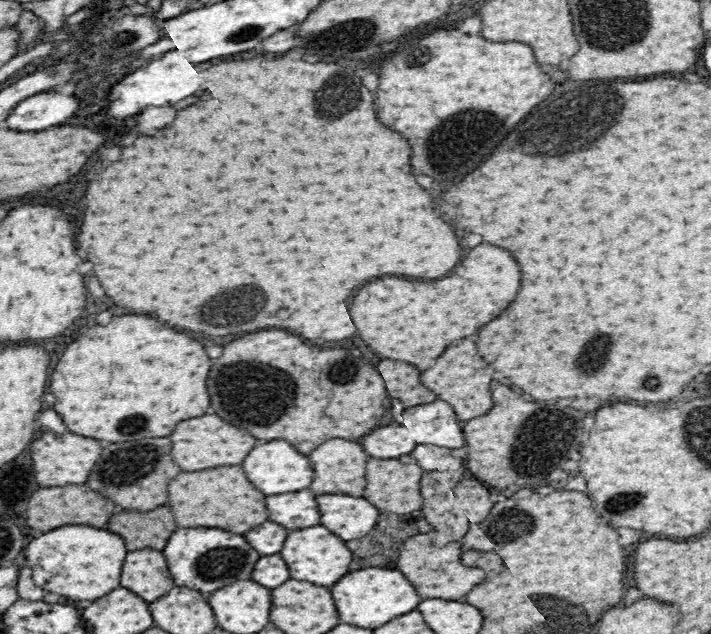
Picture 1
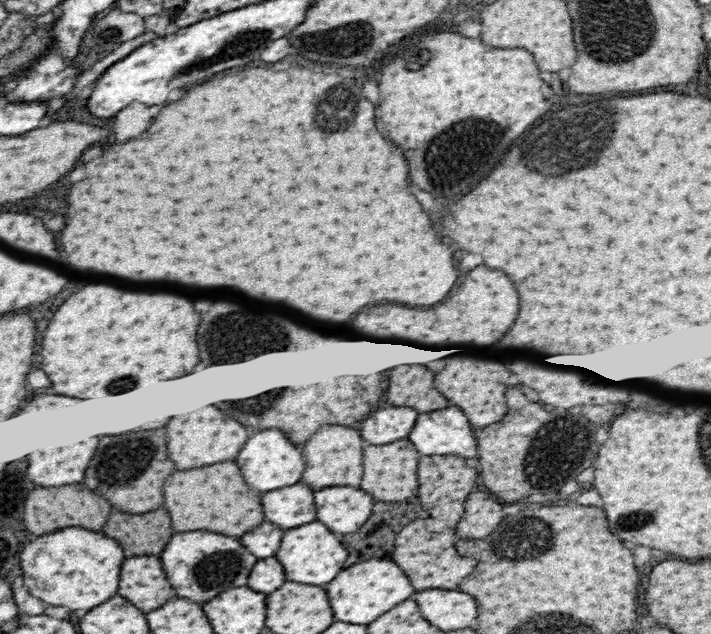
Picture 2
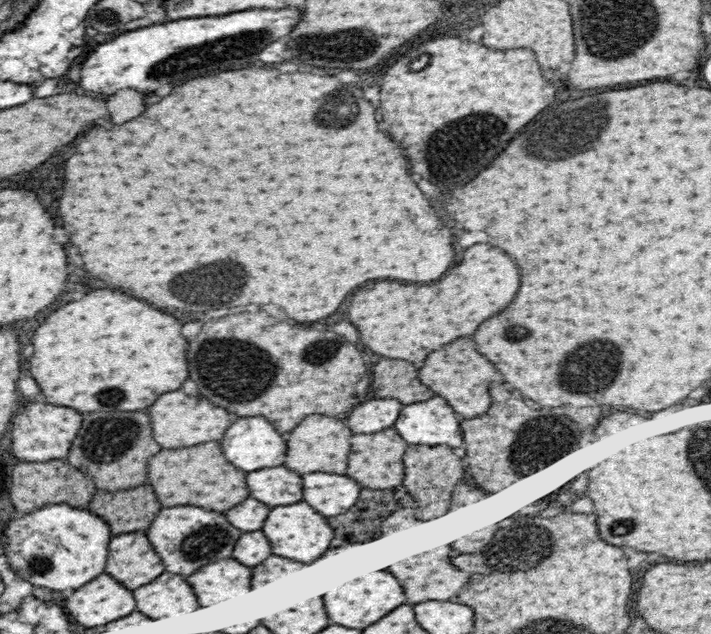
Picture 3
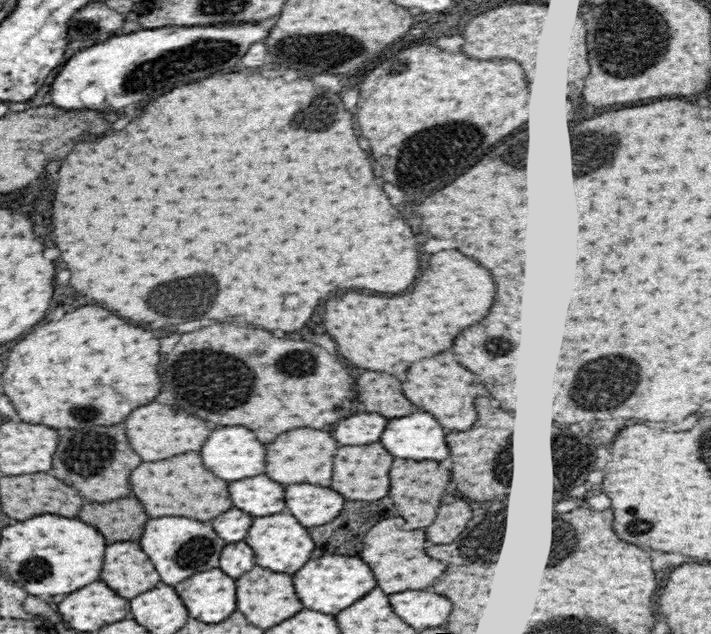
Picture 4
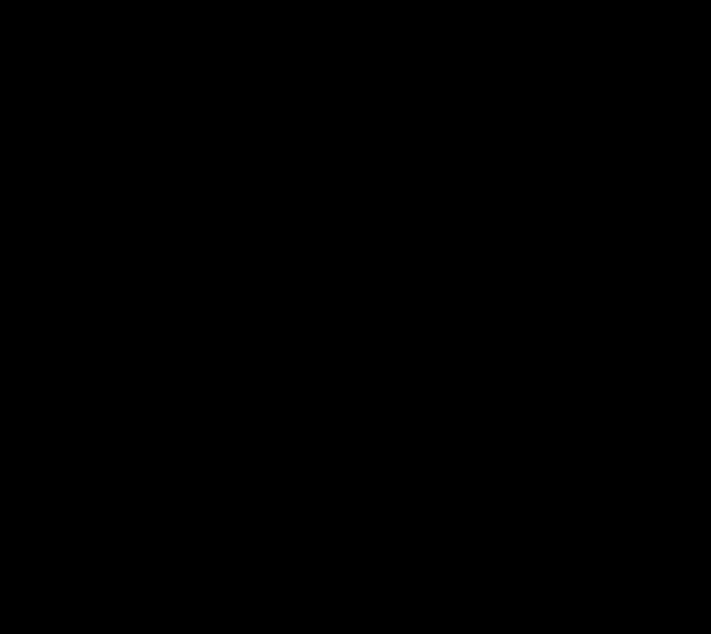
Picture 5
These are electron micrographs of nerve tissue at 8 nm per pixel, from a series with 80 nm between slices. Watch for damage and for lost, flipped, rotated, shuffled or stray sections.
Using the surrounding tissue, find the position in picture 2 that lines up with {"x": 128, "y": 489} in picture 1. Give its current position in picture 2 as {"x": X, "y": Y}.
{"x": 127, "y": 487}

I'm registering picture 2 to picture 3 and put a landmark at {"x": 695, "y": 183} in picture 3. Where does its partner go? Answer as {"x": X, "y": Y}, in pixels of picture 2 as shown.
{"x": 695, "y": 204}

